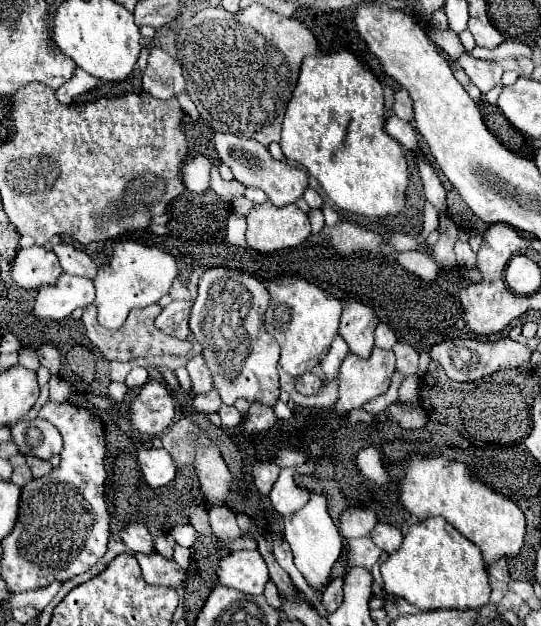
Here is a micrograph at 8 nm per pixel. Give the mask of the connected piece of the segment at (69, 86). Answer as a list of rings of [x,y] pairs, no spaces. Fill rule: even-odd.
[[[80,67],[74,69],[74,75],[70,81],[66,81],[58,91],[56,91],[56,97],[60,103],[72,103],[72,99],[84,91],[92,89],[92,77],[82,71]]]

